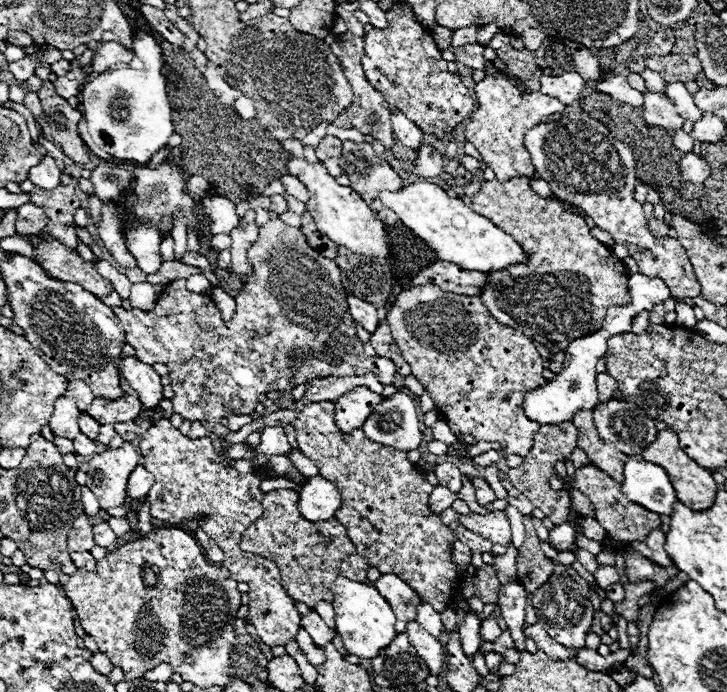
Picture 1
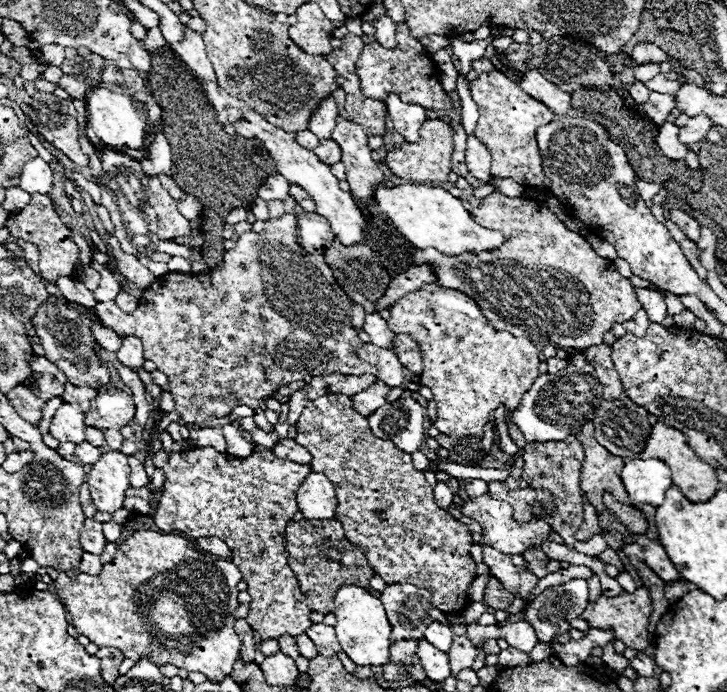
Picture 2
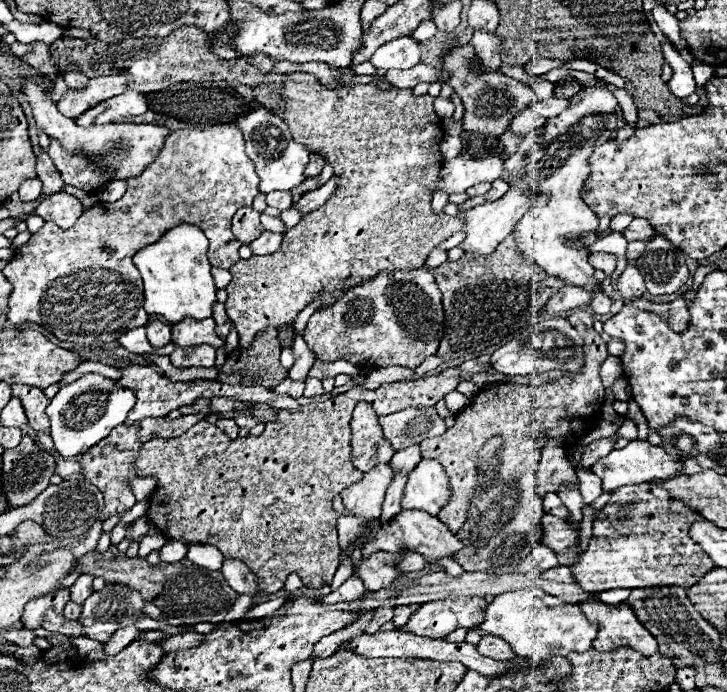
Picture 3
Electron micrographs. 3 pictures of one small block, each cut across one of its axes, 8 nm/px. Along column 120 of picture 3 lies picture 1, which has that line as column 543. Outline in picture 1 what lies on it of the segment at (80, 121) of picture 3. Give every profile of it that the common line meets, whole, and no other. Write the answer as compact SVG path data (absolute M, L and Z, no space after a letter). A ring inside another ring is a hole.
M486 74L486 78L476 84L474 94L478 100L478 108L466 126L466 140L472 142L482 154L482 158L490 164L496 174L496 180L506 182L512 176L532 176L534 166L530 162L528 150L524 148L524 136L546 116L562 112L566 106L560 100L542 92L520 92L506 76L496 78Z

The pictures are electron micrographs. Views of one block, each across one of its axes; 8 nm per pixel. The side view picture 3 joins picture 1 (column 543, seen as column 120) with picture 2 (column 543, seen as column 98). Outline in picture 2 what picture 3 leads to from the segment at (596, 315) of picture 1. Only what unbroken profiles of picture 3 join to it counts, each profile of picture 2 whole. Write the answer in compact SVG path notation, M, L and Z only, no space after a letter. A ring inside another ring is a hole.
M494 192L480 200L480 206L470 210L474 220L484 228L494 228L504 232L506 244L494 252L482 254L462 254L462 256L442 256L438 250L416 250L414 264L432 264L438 276L440 286L466 292L470 298L478 300L484 316L498 328L510 330L516 336L528 336L532 342L552 342L560 348L590 348L598 346L604 340L604 334L614 322L630 320L642 304L636 298L636 288L628 278L614 270L614 264L608 258L598 256L592 246L576 232L568 230L562 220L540 200L532 198L508 198L500 192Z

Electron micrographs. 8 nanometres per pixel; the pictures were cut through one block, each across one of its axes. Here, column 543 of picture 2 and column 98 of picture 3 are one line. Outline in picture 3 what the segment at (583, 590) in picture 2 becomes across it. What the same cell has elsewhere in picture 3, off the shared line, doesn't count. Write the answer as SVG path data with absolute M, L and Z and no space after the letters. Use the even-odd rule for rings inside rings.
M106 584L102 592L94 592L84 602L78 622L84 634L96 642L106 642L110 634L122 626L130 626L142 612L146 600L128 586Z

